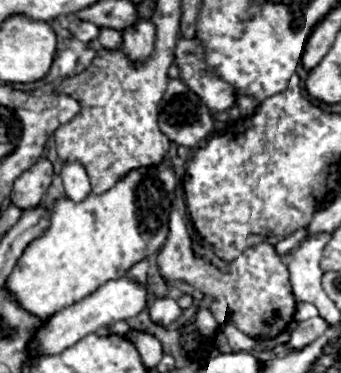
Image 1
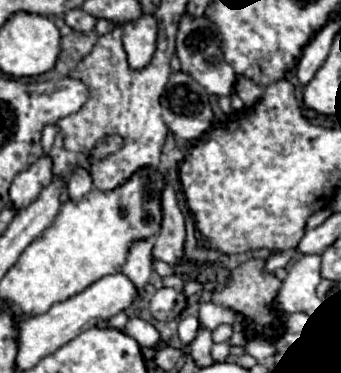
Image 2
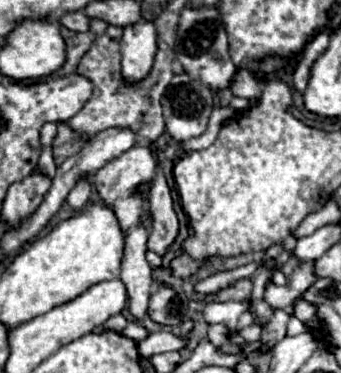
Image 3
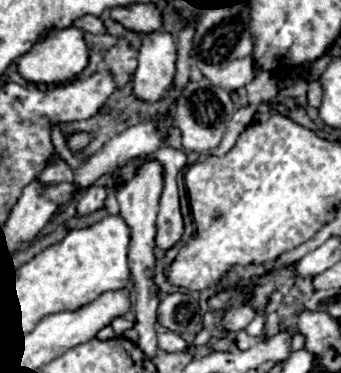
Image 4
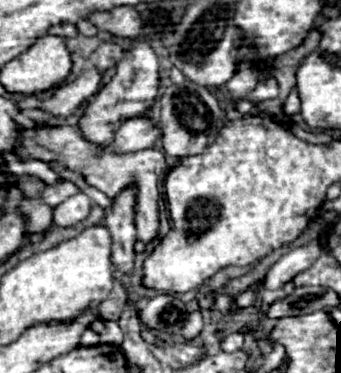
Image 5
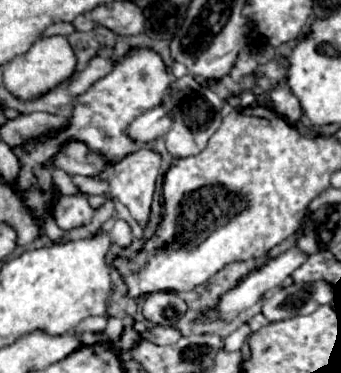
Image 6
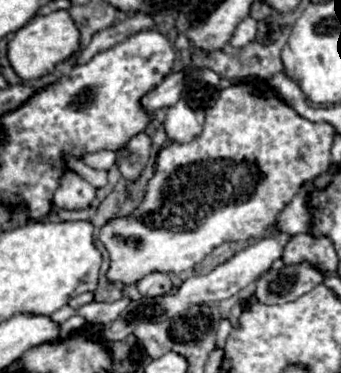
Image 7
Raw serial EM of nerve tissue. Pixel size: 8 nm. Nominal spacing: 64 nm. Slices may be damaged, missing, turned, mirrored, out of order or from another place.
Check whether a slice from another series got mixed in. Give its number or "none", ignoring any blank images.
none

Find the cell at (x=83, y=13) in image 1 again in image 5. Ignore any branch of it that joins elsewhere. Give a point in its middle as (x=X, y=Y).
(x=123, y=22)

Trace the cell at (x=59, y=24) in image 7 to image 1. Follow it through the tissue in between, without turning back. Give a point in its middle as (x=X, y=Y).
(x=22, y=52)

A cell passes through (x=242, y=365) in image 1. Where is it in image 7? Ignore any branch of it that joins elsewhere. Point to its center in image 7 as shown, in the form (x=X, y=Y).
(x=166, y=372)

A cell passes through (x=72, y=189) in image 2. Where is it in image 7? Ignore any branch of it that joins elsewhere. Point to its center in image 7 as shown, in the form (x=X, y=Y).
(x=74, y=194)

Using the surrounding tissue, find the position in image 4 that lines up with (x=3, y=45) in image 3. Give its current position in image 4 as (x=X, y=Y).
(x=22, y=44)

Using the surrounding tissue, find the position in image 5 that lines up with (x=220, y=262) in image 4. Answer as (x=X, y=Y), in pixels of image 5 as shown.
(x=206, y=261)

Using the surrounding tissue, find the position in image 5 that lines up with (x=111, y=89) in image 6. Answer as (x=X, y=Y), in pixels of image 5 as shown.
(x=110, y=94)

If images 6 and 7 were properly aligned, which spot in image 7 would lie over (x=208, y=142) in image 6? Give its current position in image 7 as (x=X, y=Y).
(x=207, y=118)

